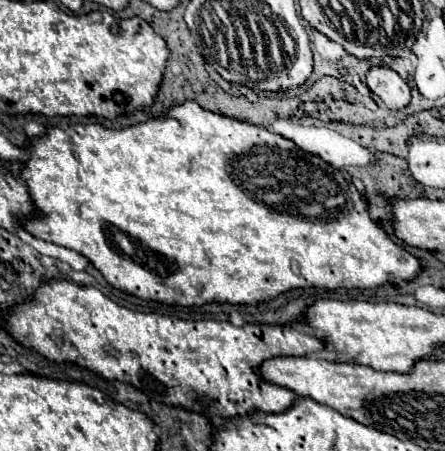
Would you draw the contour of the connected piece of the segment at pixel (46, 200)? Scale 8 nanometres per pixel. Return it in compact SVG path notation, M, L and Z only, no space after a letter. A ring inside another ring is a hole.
M184 102L172 106L166 114L152 118L142 124L126 128L104 128L102 124L76 124L68 130L50 128L46 136L30 140L26 148L30 152L30 162L22 170L22 178L28 182L28 192L44 218L24 224L24 230L34 238L54 242L58 246L70 248L86 256L92 266L96 266L102 276L114 286L142 300L162 302L170 306L202 306L208 302L228 302L228 304L262 304L276 296L288 292L288 288L380 288L384 286L384 274L390 274L396 282L414 280L424 268L418 258L398 246L384 228L370 218L370 208L360 190L346 178L346 174L330 166L320 156L298 148L292 140L274 134L262 126L240 122L210 110L204 110L196 102Z

